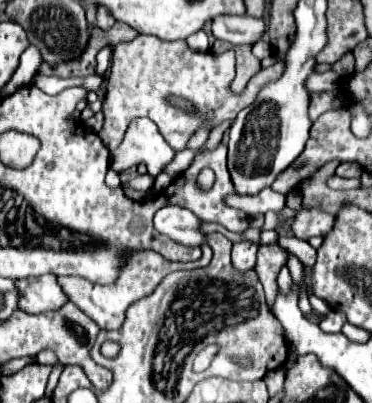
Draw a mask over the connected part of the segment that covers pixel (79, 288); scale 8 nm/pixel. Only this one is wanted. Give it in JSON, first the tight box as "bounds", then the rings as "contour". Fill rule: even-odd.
{"bounds":[56,247,212,329],"contour":[[[200,247],[202,249],[202,257],[194,263],[178,263],[178,261],[168,261],[162,255],[154,253],[154,251],[136,251],[134,255],[126,255],[126,263],[122,265],[122,271],[118,273],[118,279],[110,285],[96,285],[90,283],[88,279],[78,279],[78,277],[56,277],[58,285],[62,287],[62,291],[66,291],[66,297],[78,305],[100,329],[118,329],[124,323],[124,313],[130,307],[130,303],[150,295],[154,291],[154,287],[172,271],[178,269],[198,269],[210,263],[212,259],[212,251],[210,247]]]}

